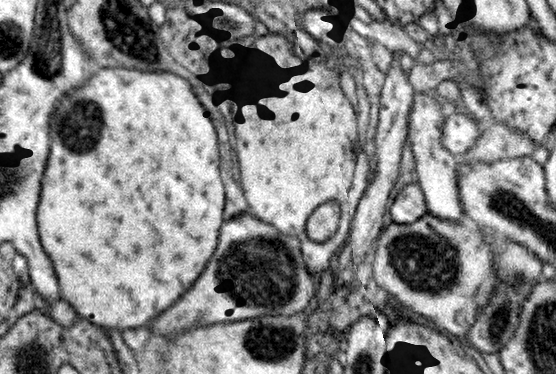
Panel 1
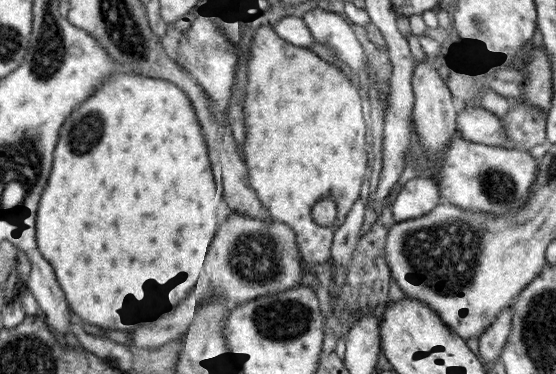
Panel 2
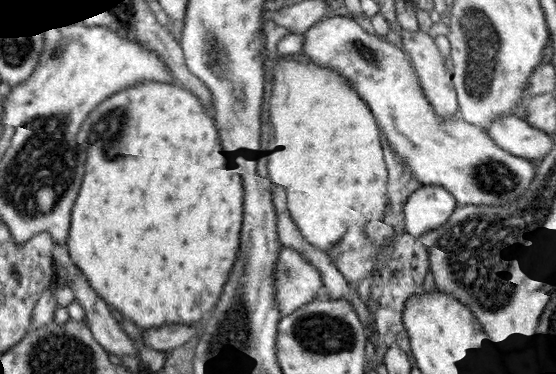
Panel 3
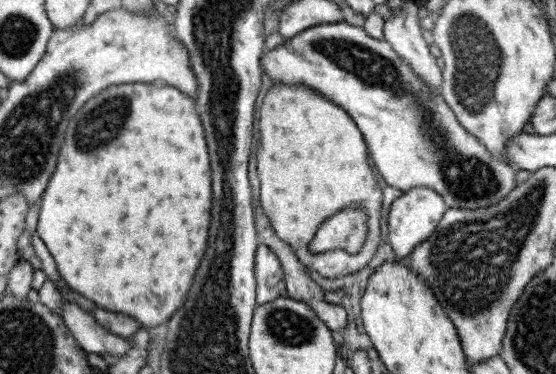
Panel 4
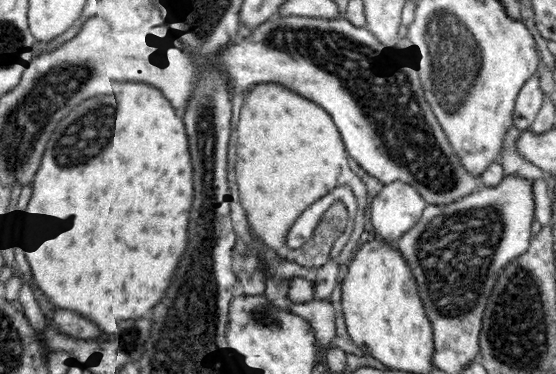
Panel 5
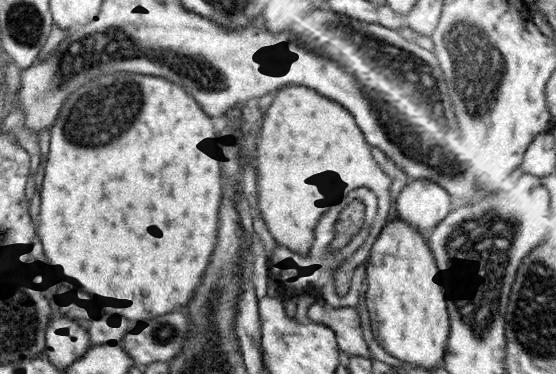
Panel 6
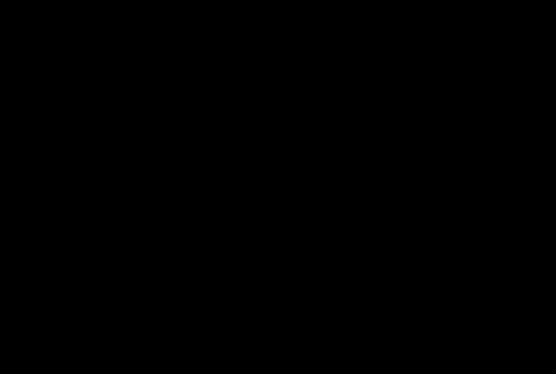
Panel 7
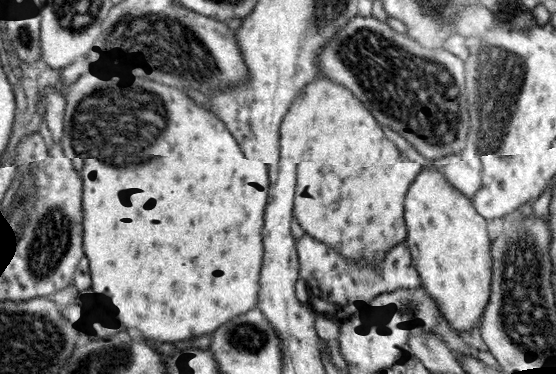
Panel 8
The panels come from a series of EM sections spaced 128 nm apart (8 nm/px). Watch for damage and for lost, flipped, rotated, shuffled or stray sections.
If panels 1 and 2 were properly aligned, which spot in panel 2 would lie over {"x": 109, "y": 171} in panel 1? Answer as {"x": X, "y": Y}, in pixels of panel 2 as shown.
{"x": 106, "y": 176}

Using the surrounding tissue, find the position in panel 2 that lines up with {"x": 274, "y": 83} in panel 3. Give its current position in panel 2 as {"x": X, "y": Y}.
{"x": 262, "y": 72}

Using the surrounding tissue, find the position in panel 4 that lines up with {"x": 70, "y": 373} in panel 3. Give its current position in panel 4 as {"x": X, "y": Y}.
{"x": 30, "y": 356}

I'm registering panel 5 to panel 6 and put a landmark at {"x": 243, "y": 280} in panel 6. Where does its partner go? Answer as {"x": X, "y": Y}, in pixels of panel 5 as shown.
{"x": 224, "y": 281}

